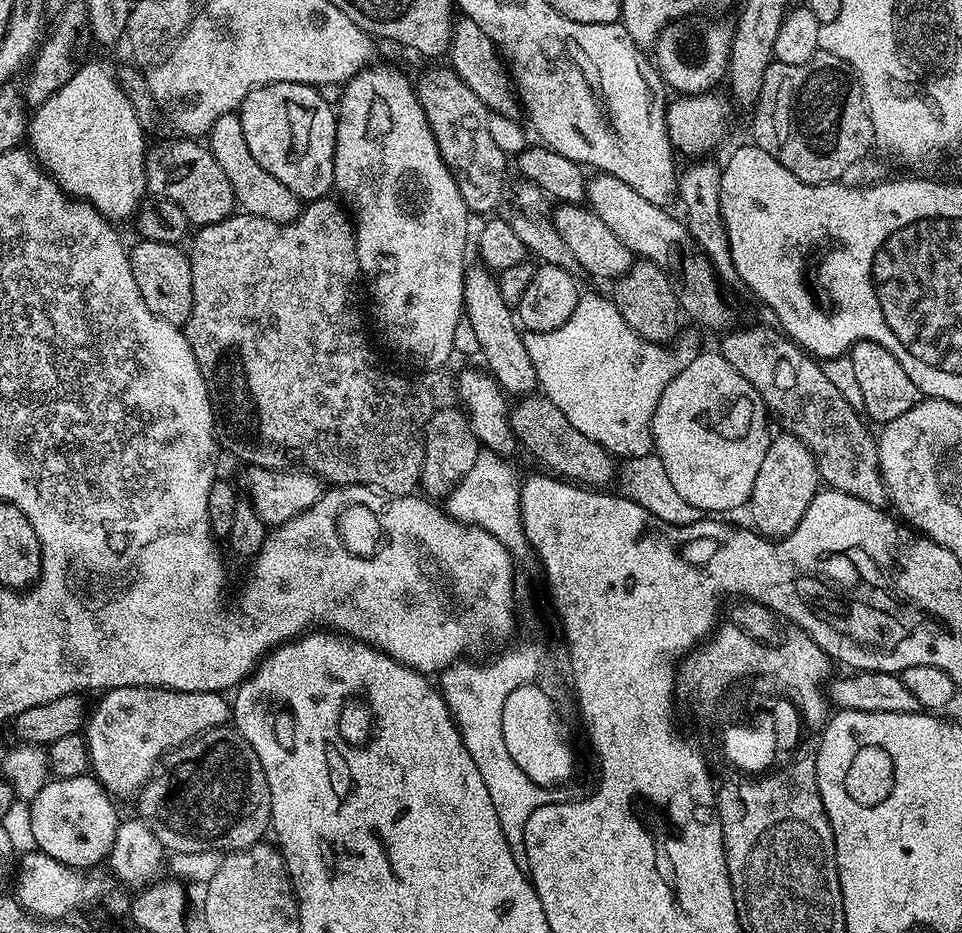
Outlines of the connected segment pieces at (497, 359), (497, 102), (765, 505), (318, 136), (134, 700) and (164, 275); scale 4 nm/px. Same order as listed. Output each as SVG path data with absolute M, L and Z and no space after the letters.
M483 266L465 267L464 270L464 316L466 322L472 327L472 339L475 347L480 347L484 351L484 360L487 371L500 383L500 387L504 389L509 397L519 398L535 393L538 388L536 371L534 370L534 362L530 362L530 354L528 353L528 345L525 337L522 335L521 329L518 327L517 317L514 315L509 301L502 294L500 289L500 281L494 275L491 268Z
M464 16L453 25L452 42L449 44L448 51L449 58L452 70L462 77L463 81L470 86L470 90L478 95L478 98L482 99L489 111L512 119L518 116L520 103L513 88L511 73L505 61L500 57L496 44L472 19Z
M791 434L783 435L773 435L769 439L766 458L762 458L758 478L754 478L750 524L765 538L789 536L798 526L798 522L802 522L802 514L806 514L810 502L822 488L820 471L814 462L812 451L798 437Z
M278 82L255 88L240 103L238 115L250 154L282 186L290 186L304 202L320 200L333 191L336 112L313 85Z
M122 686L121 688L110 688L103 693L104 696L96 705L91 705L90 711L87 713L86 719L82 724L82 735L84 744L88 748L88 762L90 765L91 775L96 777L98 783L108 792L108 795L113 798L119 796L135 797L140 789L144 787L152 776L152 771L156 769L156 765L160 762L160 757L165 756L171 748L182 746L186 741L193 740L199 733L210 730L211 728L222 728L229 723L232 715L232 705L227 695L219 692L179 692L178 690L170 690L169 688L149 688L148 686Z
M143 238L137 241L136 245L131 245L128 261L134 274L134 282L138 282L138 294L142 294L142 302L146 302L146 306L150 306L150 310L158 318L183 326L190 318L194 302L189 253L178 244L154 242Z

